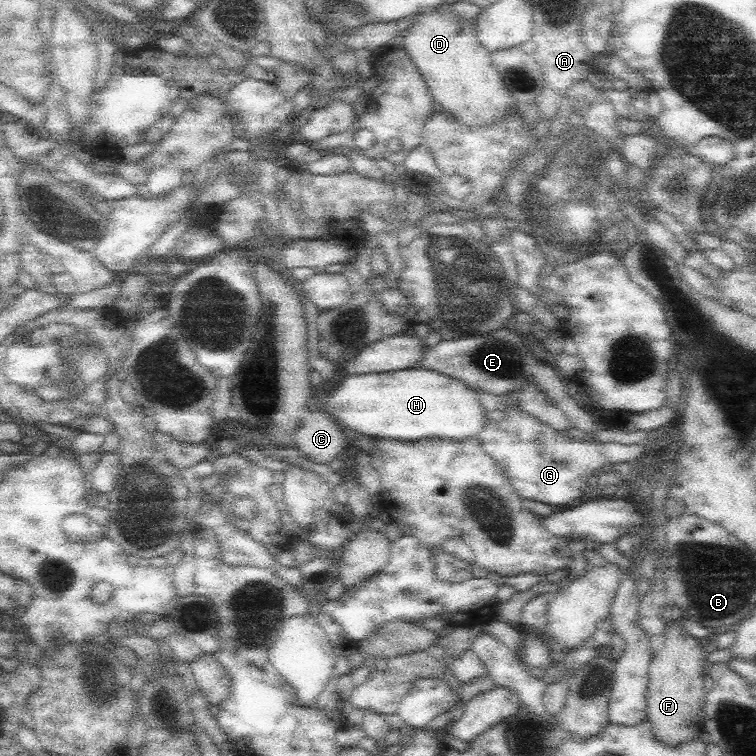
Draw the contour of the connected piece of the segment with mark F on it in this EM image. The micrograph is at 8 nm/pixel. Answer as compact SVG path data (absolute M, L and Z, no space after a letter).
M669 619L664 645L654 654L649 668L647 688L647 719L652 723L654 737L666 745L676 746L692 742L701 736L703 710L707 690L704 686L703 665L706 641L694 637L684 628L683 620Z

